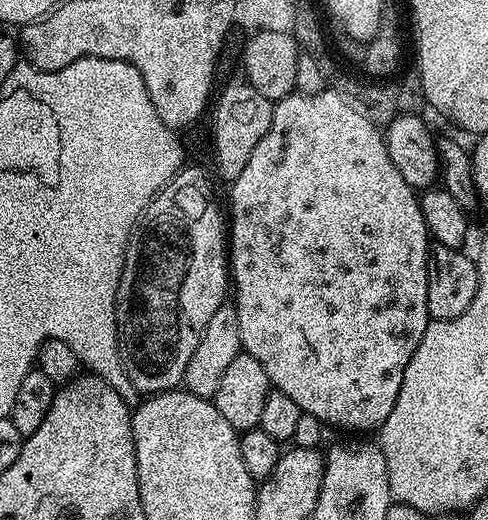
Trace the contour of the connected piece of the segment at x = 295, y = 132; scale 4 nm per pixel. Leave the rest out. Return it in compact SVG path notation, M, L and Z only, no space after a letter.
M336 90L323 92L294 91L292 94L274 103L271 126L267 130L267 134L263 134L263 138L259 138L259 146L255 146L247 166L243 166L243 174L239 174L239 178L231 181L230 188L233 188L229 192L229 208L233 211L233 228L231 224L227 232L227 244L231 249L231 280L232 283L233 280L237 283L235 307L239 318L239 334L241 335L242 349L255 358L259 358L259 366L263 366L263 370L267 370L267 378L270 385L276 391L287 394L287 398L291 398L291 402L295 402L295 406L299 406L301 413L315 414L315 418L319 418L322 425L329 426L329 424L334 424L335 427L346 428L349 432L369 432L372 428L373 431L380 429L395 406L395 398L399 398L399 390L403 386L403 374L405 373L407 362L411 362L411 358L415 354L415 350L419 346L427 326L431 323L429 311L427 310L427 262L429 261L431 237L421 213L418 193L410 184L403 182L403 174L399 174L399 170L395 170L395 162L391 162L391 154L387 154L387 146L385 145L382 129L374 124L372 120L363 118L363 114L359 114L359 110L355 110L350 106L342 98L341 93Z

